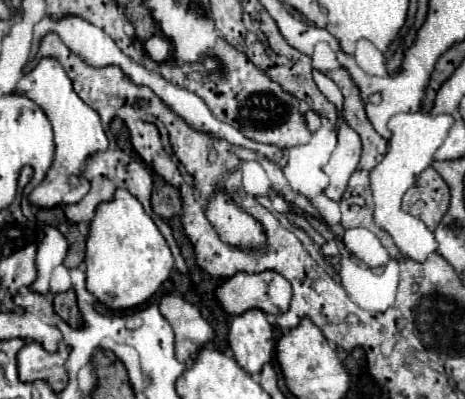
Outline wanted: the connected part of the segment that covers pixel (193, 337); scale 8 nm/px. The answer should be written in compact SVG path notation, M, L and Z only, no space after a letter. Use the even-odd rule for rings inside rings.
M166 295L160 301L160 311L166 315L176 333L176 359L196 359L198 349L214 339L212 325L200 315L198 307L178 295Z

